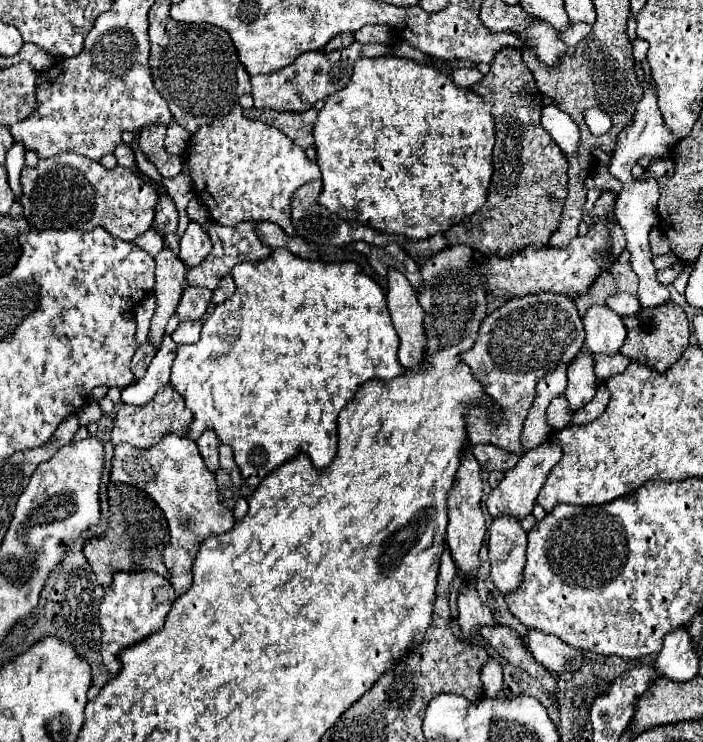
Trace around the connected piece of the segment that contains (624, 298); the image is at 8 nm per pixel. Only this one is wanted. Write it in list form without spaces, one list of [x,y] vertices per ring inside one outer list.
[[[617,292],[615,296],[609,296],[609,298],[607,298],[607,306],[609,306],[611,310],[615,310],[621,318],[633,316],[633,314],[637,314],[637,312],[641,310],[641,304],[639,304],[637,296],[627,294],[627,292]]]

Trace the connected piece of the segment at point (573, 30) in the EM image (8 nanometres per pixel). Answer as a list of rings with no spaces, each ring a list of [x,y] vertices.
[[[569,24],[569,28],[559,36],[567,46],[577,46],[589,32],[591,32],[591,26],[587,24]]]

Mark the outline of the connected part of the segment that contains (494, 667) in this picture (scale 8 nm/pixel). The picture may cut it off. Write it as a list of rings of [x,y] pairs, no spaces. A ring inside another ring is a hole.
[[[489,658],[489,662],[483,666],[483,670],[481,670],[481,682],[483,682],[485,696],[497,698],[497,692],[503,686],[503,674],[501,674],[501,666],[499,666],[497,660]]]

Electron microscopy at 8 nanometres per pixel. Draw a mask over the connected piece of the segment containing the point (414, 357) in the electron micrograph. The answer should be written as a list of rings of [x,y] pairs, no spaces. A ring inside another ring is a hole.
[[[395,268],[387,274],[387,306],[391,312],[393,326],[401,338],[399,362],[403,368],[419,370],[425,354],[425,332],[423,332],[423,310],[417,304],[415,290],[409,280]]]

